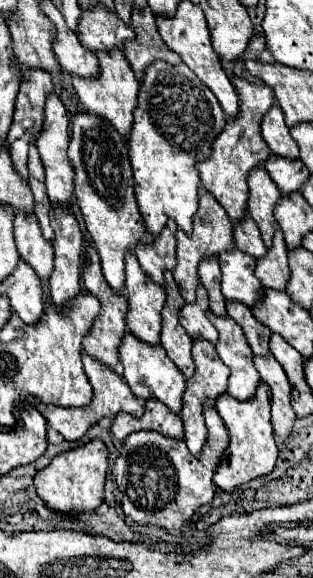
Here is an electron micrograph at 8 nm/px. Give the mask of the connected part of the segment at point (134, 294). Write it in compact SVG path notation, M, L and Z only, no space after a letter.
M133 250L125 254L127 264L127 300L129 312L125 316L127 328L139 340L147 344L159 344L159 330L161 330L161 310L165 304L165 290L161 284L153 282L139 266L137 256Z

